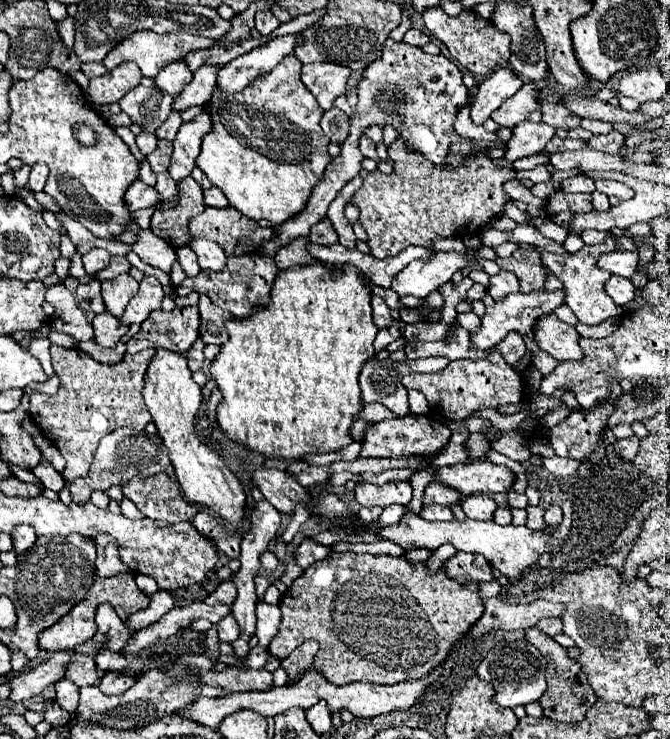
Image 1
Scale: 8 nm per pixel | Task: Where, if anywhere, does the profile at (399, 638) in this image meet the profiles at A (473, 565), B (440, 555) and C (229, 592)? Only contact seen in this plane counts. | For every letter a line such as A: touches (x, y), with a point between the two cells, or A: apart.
A: touches (456, 580)
B: touches (428, 571)
C: apart

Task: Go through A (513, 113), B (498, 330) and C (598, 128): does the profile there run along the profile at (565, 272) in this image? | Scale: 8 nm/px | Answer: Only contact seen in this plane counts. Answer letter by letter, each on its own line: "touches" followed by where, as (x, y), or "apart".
A: apart
B: touches (564, 296)
C: apart

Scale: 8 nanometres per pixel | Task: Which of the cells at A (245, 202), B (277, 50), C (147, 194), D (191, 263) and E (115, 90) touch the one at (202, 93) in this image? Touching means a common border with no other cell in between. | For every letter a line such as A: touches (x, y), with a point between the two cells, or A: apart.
A: touches (211, 94)
B: touches (216, 75)
C: apart
D: apart
E: apart

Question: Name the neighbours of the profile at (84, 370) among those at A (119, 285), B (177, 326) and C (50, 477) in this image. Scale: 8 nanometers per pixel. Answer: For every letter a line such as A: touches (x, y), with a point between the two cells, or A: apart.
A: apart
B: touches (141, 350)
C: touches (63, 477)

